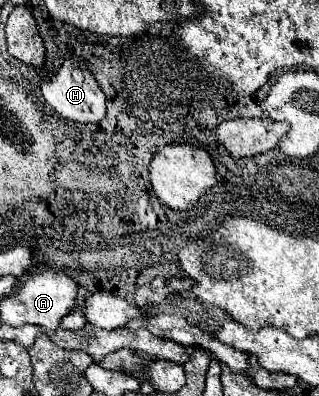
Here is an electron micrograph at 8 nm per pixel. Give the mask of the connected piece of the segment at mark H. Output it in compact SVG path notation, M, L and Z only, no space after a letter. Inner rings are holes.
M66 57L60 71L48 83L42 83L42 97L66 119L80 123L100 123L106 115L106 97L90 69L76 57Z

